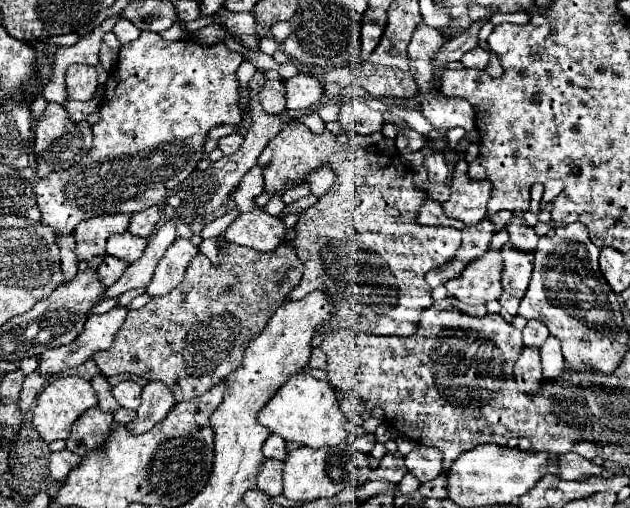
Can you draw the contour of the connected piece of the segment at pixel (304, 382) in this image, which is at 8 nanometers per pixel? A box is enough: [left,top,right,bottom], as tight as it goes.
[257,372,349,448]

